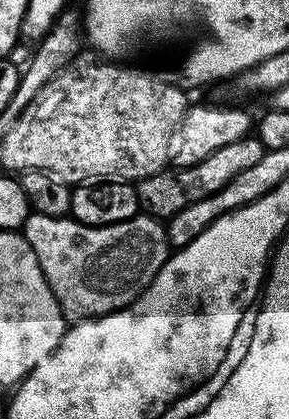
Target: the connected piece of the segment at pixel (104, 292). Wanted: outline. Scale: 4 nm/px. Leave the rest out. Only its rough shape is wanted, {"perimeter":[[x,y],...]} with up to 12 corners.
{"perimeter":[[156,217],[23,237],[62,311],[125,309],[167,261]]}

